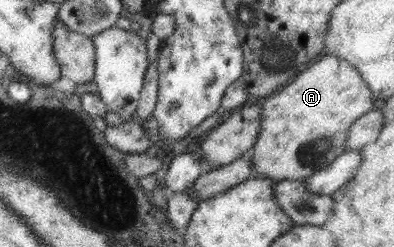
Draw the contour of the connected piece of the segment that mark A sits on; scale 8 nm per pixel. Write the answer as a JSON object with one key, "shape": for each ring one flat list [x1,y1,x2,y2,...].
{"shape":[[323,54,316,60,313,65,310,65,305,71,298,73,292,82,289,82,282,90,279,90,277,94,270,95,267,101,261,105,262,122,259,132,259,137,256,139,254,146,250,151,252,166,254,167,253,177,261,177,273,180,274,182,280,182,281,180,305,180,309,176,313,175,317,170,323,169,329,165,338,155,341,155,346,150,346,143,350,125,353,122,368,113,370,110,374,110,378,104,373,101,372,91,368,88,365,80,361,77,361,74,340,57,332,56,331,54]]}

